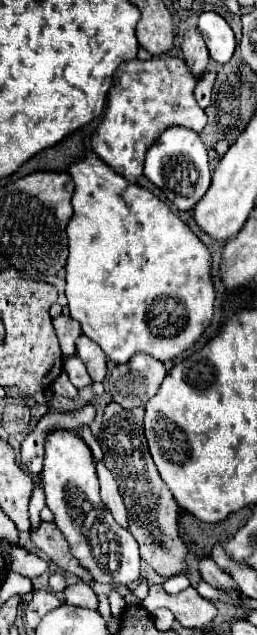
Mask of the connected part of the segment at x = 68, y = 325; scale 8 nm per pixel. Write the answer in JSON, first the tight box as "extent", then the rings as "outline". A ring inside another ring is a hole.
{"extent":[54,313,80,357],"outline":[[[66,313],[58,315],[54,319],[54,329],[56,329],[56,335],[58,335],[58,341],[60,341],[60,347],[62,347],[62,355],[68,357],[74,351],[74,341],[80,337],[80,325]]]}

